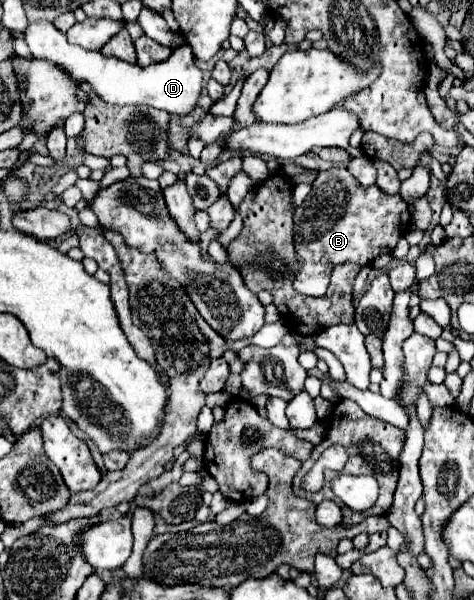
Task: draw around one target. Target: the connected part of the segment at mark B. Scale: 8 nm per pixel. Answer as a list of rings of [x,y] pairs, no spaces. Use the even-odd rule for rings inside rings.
[[[333,166],[319,172],[305,202],[293,216],[293,240],[299,270],[293,288],[307,296],[321,296],[327,290],[331,268],[351,262],[369,266],[379,254],[391,254],[411,222],[407,202],[395,194],[389,196],[377,186],[361,186],[345,166]]]

